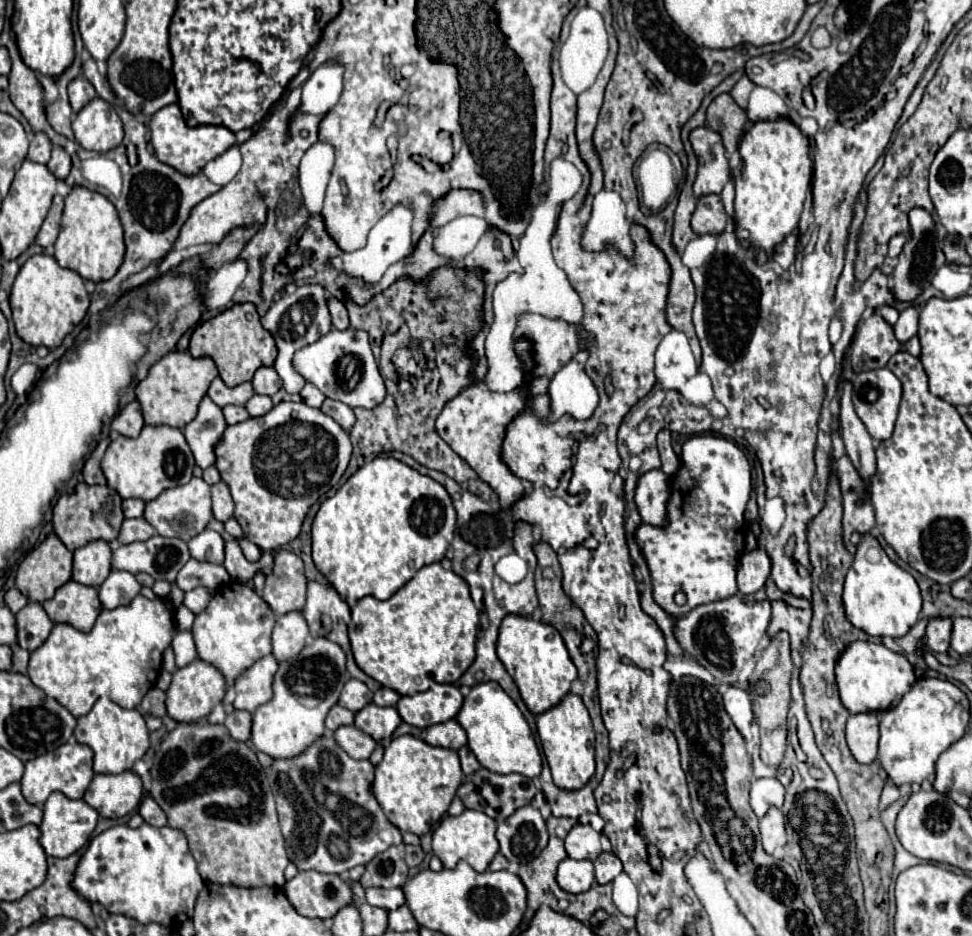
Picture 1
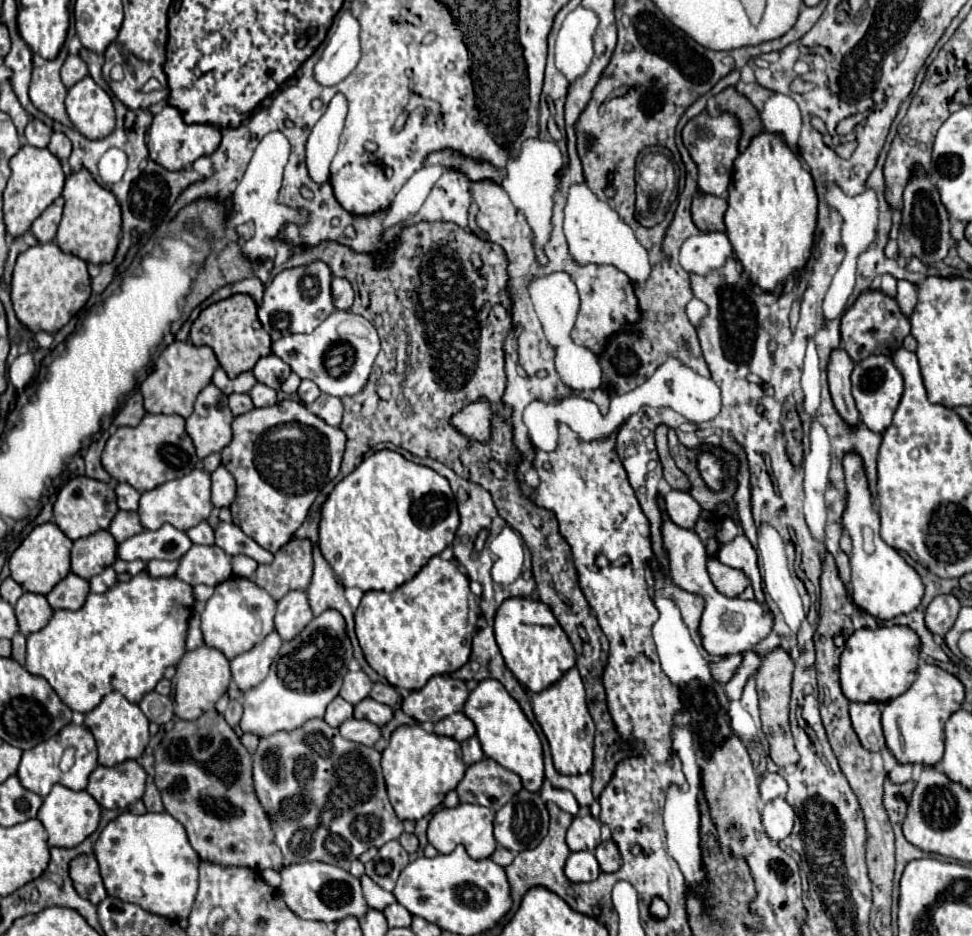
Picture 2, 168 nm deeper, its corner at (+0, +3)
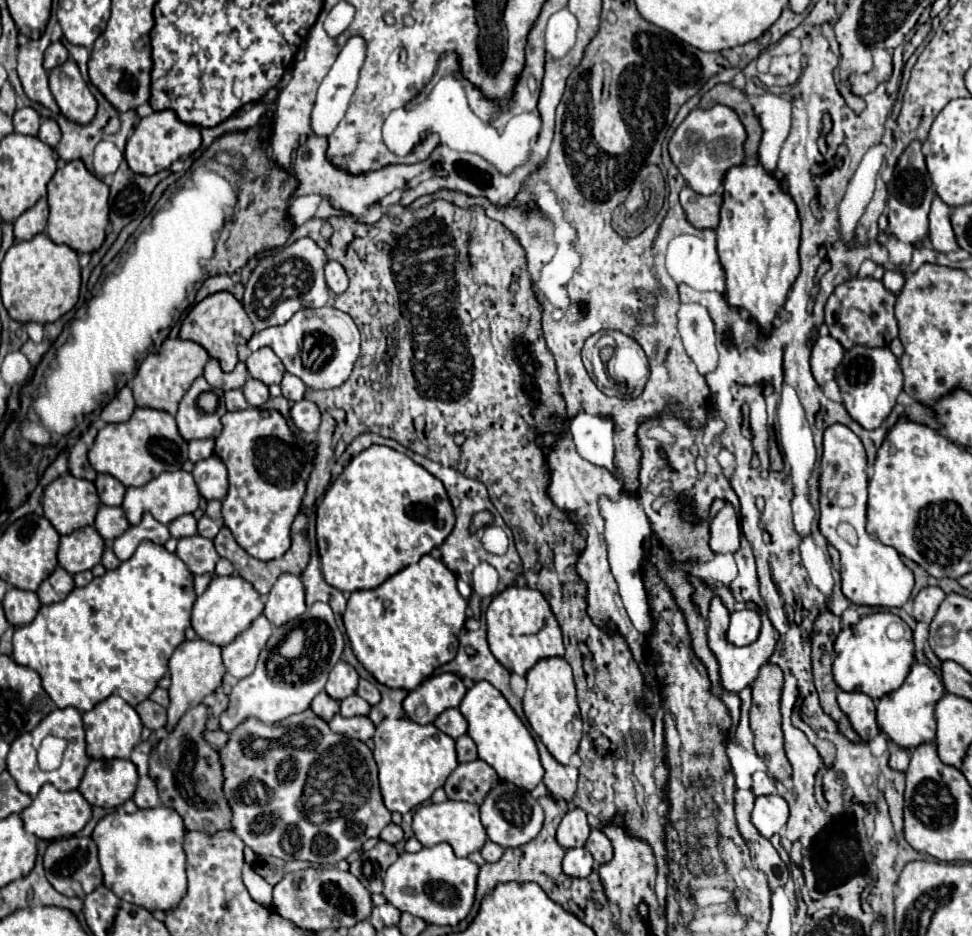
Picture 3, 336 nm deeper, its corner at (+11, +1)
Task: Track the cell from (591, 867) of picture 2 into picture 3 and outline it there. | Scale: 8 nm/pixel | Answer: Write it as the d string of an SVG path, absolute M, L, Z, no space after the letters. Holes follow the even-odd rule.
M572 848L566 852L562 870L570 878L588 878L594 868L594 860L586 848Z

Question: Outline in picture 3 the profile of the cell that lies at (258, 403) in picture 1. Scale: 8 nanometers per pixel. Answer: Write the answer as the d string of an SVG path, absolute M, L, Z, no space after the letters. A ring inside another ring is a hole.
M248 378L248 380L246 380L246 384L242 386L242 392L244 392L248 404L250 404L250 406L258 406L258 408L264 406L264 402L270 398L268 386L262 384L260 380L254 380L254 378Z

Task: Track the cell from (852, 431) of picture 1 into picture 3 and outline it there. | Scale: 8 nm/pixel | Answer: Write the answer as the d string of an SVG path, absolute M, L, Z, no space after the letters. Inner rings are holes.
M820 336L812 348L812 374L820 388L824 388L826 382L834 380L834 372L840 366L840 360L844 358L844 348L838 340L832 336Z

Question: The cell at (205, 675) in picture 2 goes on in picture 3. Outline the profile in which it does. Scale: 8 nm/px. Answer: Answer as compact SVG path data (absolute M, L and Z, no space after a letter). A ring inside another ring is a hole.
M200 638L182 642L170 658L170 680L172 680L172 684L168 688L170 706L168 706L168 724L166 724L166 728L172 730L188 708L194 708L208 694L212 694L222 684L224 672L226 670L224 670L218 646L214 646L206 640L200 640Z

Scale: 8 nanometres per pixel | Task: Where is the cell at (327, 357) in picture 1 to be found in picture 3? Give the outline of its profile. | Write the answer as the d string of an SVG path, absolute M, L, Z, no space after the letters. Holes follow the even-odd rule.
M308 308L294 314L292 320L288 320L284 326L256 332L248 342L250 350L264 346L272 348L286 370L298 376L308 388L332 390L348 380L360 356L360 332L346 312L340 312L336 308Z

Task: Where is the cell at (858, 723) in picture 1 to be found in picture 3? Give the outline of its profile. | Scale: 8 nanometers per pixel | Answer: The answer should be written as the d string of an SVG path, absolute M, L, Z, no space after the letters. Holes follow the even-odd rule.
M838 692L838 704L840 710L848 716L852 728L856 734L864 740L870 742L880 734L880 728L876 724L876 706L874 700L866 694L860 692Z

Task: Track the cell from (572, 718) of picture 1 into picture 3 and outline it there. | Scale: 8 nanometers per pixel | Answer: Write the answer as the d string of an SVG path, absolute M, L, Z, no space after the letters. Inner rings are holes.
M546 658L540 660L526 674L526 680L528 680L528 688L522 698L524 714L532 730L538 734L538 738L548 748L548 752L554 756L554 760L560 764L568 764L572 754L578 752L580 734L582 734L582 718L580 718L580 708L576 704L572 668L564 658Z

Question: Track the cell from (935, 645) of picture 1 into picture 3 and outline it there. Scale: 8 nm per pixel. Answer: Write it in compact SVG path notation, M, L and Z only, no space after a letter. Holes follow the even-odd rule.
M936 586L920 590L920 594L914 598L914 610L912 610L914 620L930 624L932 618L936 616L936 608L940 608L944 596L946 594L940 588L936 588Z

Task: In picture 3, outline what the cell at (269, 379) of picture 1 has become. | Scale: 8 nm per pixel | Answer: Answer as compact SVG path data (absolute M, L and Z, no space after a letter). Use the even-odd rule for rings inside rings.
M260 348L260 350L252 352L246 360L246 368L252 378L264 382L266 386L280 384L284 372L286 372L284 364L270 348Z

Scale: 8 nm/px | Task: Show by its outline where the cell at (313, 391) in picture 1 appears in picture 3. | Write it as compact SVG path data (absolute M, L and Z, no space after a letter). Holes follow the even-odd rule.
M284 374L282 382L280 382L280 388L282 388L282 396L286 400L292 400L292 402L300 402L306 394L306 384L298 378L298 376L292 376L292 374Z

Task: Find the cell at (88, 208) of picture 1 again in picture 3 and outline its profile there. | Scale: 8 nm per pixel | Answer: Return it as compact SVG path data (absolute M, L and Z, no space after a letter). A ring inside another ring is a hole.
M80 160L60 166L48 184L48 204L50 218L46 234L56 244L68 244L78 254L96 252L108 228L108 186L86 170Z

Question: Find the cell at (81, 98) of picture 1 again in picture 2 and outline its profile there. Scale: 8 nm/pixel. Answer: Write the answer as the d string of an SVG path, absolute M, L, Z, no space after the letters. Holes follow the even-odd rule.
M69 54L67 60L61 66L63 84L69 88L75 82L79 82L79 78L85 78L85 76L87 76L87 64L83 62L83 58L77 56L77 54Z

